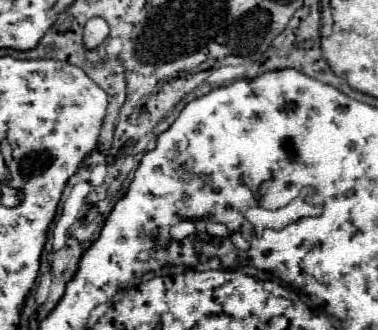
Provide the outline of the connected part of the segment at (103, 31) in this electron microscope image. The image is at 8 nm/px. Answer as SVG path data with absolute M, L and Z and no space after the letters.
M92 17L88 23L83 34L83 43L86 49L96 49L110 33L108 23L102 17Z

